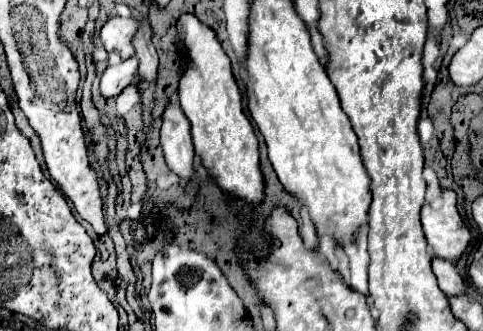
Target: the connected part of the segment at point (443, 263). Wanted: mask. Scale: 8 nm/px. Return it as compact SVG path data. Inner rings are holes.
M433 257L431 259L431 267L433 267L433 273L435 273L437 283L439 283L443 293L447 293L447 295L461 295L465 291L463 289L463 279L461 279L459 271L455 269L455 265L451 261Z

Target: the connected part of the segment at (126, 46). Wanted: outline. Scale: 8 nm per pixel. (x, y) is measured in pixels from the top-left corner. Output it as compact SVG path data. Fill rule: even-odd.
M111 17L99 31L99 39L107 53L117 53L121 59L133 55L131 37L135 35L139 23L133 17Z

